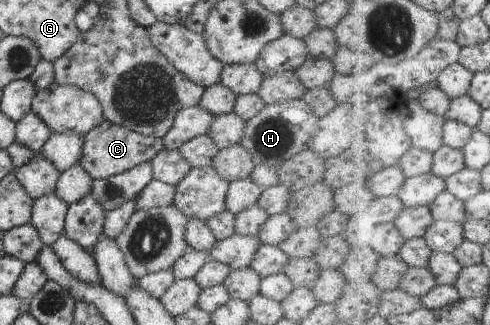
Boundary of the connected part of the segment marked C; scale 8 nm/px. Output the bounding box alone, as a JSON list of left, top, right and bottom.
[78,119,164,181]

